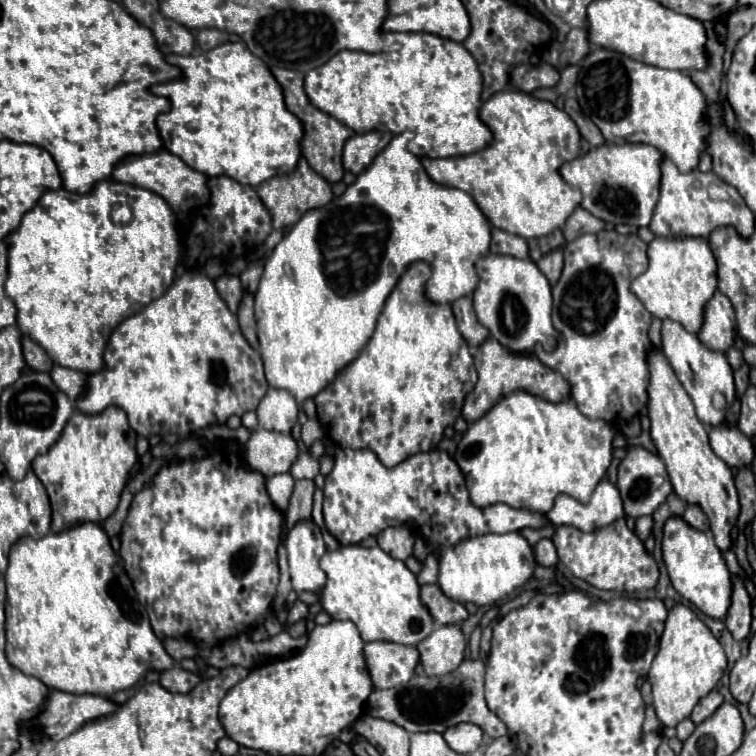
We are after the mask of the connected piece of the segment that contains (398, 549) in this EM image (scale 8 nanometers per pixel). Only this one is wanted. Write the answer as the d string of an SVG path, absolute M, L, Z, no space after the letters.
M393 526L383 530L377 536L377 544L381 550L391 554L397 560L405 560L413 554L413 544L415 544L415 534L407 526Z

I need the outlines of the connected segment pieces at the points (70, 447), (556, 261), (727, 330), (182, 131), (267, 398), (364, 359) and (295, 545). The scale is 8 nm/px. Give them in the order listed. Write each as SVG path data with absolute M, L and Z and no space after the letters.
M109 406L99 414L85 414L75 408L59 440L31 464L51 500L51 530L63 532L85 522L101 524L107 516L111 516L135 462L135 438L121 408Z
M553 250L549 254L545 254L539 262L537 268L547 276L549 284L555 286L559 276L561 276L561 268L563 268L563 252L561 250Z
M715 292L705 310L705 324L697 334L699 340L719 352L727 352L735 340L735 310L723 292Z
M243 40L225 42L203 54L169 54L167 62L183 70L183 80L155 84L151 92L169 98L171 102L171 110L157 118L159 134L169 152L177 154L181 160L185 160L185 164L203 172L205 176L213 178L225 174L239 184L249 184L253 188L273 176L285 176L297 168L301 158L301 140L305 136L303 122L287 110L281 84L267 64L257 58Z
M269 388L269 392L263 396L257 408L259 424L275 432L291 432L293 424L297 422L297 414L299 406L293 400L293 396L277 388Z
M427 262L411 264L399 278L397 286L389 294L385 308L379 314L375 334L361 350L361 354L343 368L335 382L315 396L321 426L325 428L325 414L329 426L329 438L339 442L343 448L369 448L387 466L397 466L401 460L433 450L447 426L453 426L461 416L465 396L473 390L477 382L477 370L465 344L453 310L449 304L435 304L425 298L425 284L431 278L433 268Z
M299 522L287 534L287 560L293 580L293 590L301 592L319 592L327 574L319 566L319 558L325 554L325 544L321 530L315 522Z

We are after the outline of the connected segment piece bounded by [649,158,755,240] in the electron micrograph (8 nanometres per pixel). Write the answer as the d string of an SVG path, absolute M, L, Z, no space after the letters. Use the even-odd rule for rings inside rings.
M663 158L661 174L663 174L661 176L661 196L659 196L659 202L655 206L653 220L649 224L649 230L655 236L681 236L681 238L703 238L703 240L707 240L709 234L721 226L733 226L737 230L737 234L743 238L749 238L755 232L755 214L741 200L739 192L733 186L725 184L713 172L693 170L693 172L683 174L677 170L677 166L669 158ZM711 184L719 184L719 186L727 188L727 192L731 194L735 204L723 202L723 200L719 200L719 202L711 200L709 192L707 192Z

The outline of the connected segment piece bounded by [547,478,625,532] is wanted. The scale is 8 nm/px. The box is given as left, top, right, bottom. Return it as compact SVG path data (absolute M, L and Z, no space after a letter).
M607 478L601 480L601 484L597 484L589 504L581 504L579 500L561 494L555 500L555 506L547 512L547 520L553 526L569 524L583 532L593 532L621 518L625 518L621 494L617 486L611 484Z

